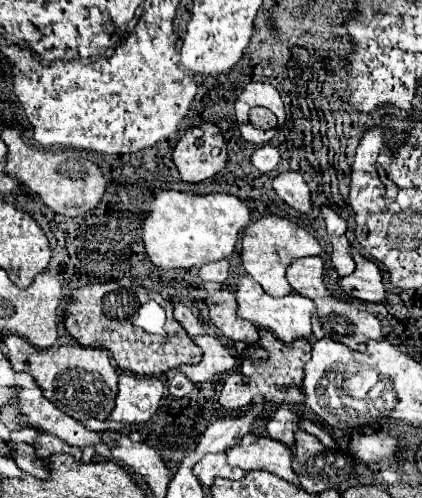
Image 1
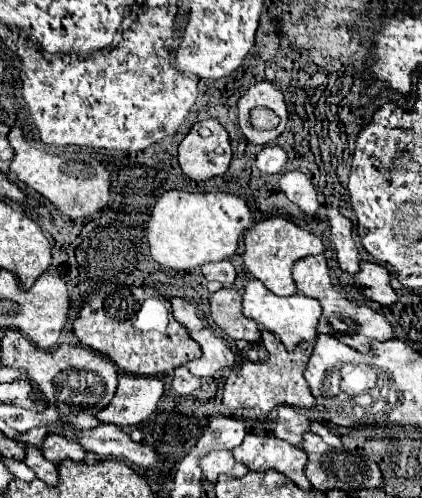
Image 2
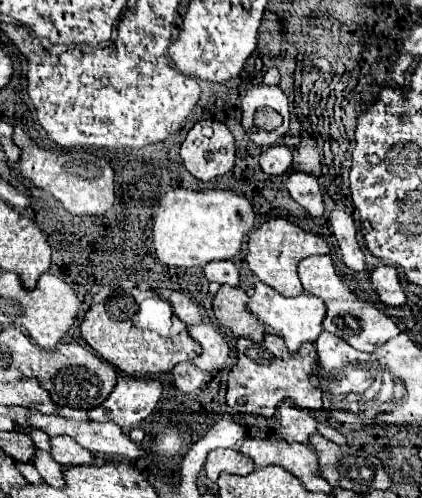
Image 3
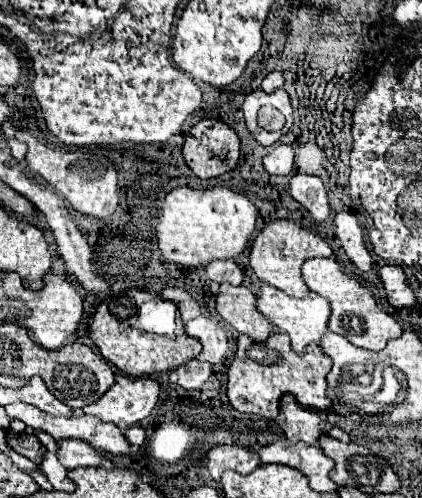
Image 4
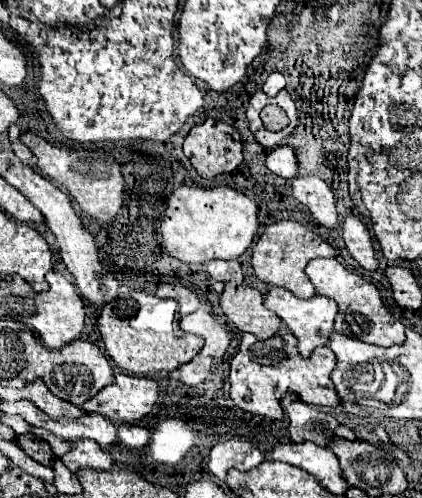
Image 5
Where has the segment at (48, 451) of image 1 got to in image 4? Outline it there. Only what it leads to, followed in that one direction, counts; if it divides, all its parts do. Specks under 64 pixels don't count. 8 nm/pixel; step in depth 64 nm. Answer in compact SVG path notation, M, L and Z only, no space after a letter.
M60 440L58 444L60 444L58 460L68 470L74 470L78 466L102 466L104 464L104 456L84 440Z

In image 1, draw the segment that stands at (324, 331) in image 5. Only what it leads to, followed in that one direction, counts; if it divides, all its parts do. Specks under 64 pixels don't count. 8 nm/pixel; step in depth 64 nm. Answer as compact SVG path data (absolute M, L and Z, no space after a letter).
M246 276L238 282L236 298L238 298L238 316L242 316L244 320L250 320L252 324L258 324L264 330L270 330L284 344L292 344L300 338L306 338L306 340L312 338L312 316L316 314L316 304L310 298L300 296L296 292L288 294L284 298L268 296L260 288L260 284L254 282L250 276Z

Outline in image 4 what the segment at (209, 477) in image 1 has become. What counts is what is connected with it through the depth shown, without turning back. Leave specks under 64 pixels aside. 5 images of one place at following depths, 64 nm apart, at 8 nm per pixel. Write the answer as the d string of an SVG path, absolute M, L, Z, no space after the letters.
M236 444L216 446L208 452L208 470L214 480L220 480L224 470L236 470L240 474L250 474L260 464L260 458L250 448L242 448Z

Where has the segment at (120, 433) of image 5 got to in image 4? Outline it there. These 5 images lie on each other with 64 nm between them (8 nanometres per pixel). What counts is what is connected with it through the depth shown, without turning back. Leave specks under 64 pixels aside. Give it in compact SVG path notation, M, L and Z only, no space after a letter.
M132 426L126 430L126 440L132 444L132 446L142 446L144 440L146 440L146 434L140 426Z

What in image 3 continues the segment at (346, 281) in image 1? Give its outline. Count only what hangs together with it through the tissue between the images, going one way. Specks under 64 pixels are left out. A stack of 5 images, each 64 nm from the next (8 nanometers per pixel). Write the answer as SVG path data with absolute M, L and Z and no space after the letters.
M378 266L372 270L372 284L380 300L388 306L404 306L406 294L400 284L400 274L394 266Z

